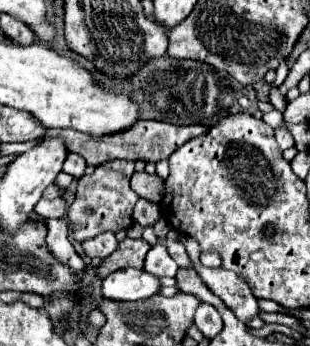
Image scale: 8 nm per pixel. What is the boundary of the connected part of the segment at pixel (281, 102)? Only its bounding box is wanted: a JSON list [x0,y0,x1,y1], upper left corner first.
[269,86,288,113]

